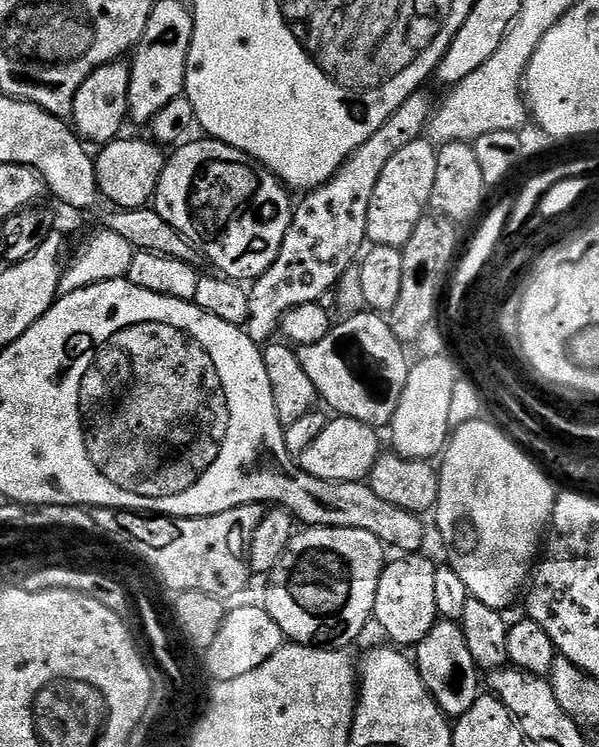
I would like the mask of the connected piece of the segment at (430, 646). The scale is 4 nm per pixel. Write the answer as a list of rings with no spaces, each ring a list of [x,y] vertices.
[[[440,620],[430,630],[430,634],[426,634],[426,638],[422,638],[422,642],[415,645],[414,652],[416,652],[414,663],[420,672],[422,682],[426,690],[430,690],[434,702],[438,702],[445,716],[458,718],[466,714],[466,710],[470,710],[470,706],[474,706],[476,699],[482,695],[482,672],[476,667],[474,656],[470,654],[470,646],[466,646],[466,634],[463,627],[455,620]]]

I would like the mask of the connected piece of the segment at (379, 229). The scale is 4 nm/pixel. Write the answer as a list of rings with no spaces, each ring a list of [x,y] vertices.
[[[421,138],[410,142],[410,146],[402,146],[402,150],[386,162],[386,170],[382,170],[378,186],[374,186],[374,198],[370,198],[370,214],[366,218],[369,245],[403,249],[404,244],[410,242],[414,226],[418,226],[432,202],[434,178],[438,174],[437,151],[437,145],[431,140]]]

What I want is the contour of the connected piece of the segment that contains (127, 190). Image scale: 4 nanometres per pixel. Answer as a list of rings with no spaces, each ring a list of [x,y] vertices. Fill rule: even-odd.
[[[148,138],[124,139],[111,140],[95,153],[94,163],[100,194],[105,201],[113,200],[116,208],[147,208],[153,203],[156,187],[162,178],[166,152],[161,145]]]

